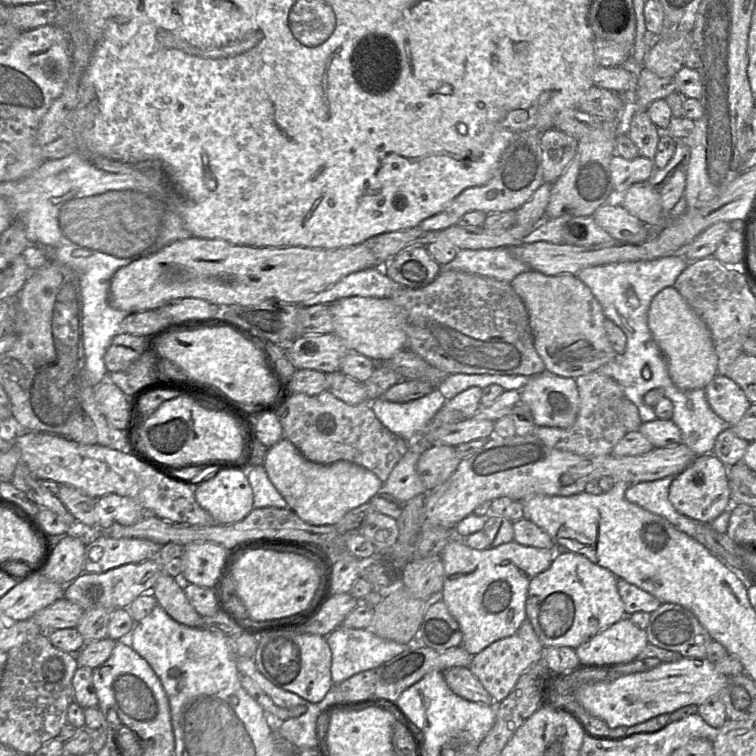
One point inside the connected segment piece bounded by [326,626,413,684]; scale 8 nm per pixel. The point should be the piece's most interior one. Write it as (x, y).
(354, 650)

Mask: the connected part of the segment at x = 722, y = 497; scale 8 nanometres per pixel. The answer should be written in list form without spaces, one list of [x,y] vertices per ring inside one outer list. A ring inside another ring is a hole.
[[[712,452],[697,456],[686,469],[675,476],[669,488],[669,501],[682,515],[699,522],[711,523],[733,505],[728,467]]]

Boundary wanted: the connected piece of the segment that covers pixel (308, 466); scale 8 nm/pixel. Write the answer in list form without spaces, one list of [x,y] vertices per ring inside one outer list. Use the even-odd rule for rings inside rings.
[[[284,435],[268,449],[263,466],[289,508],[306,523],[317,526],[336,525],[348,511],[370,502],[384,485],[367,468],[346,460],[332,464],[309,461]]]

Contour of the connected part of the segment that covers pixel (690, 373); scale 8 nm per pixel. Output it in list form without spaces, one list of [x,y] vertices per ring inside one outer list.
[[[666,287],[651,301],[647,323],[665,358],[673,384],[681,390],[704,389],[718,375],[718,357],[709,328],[674,288]]]

